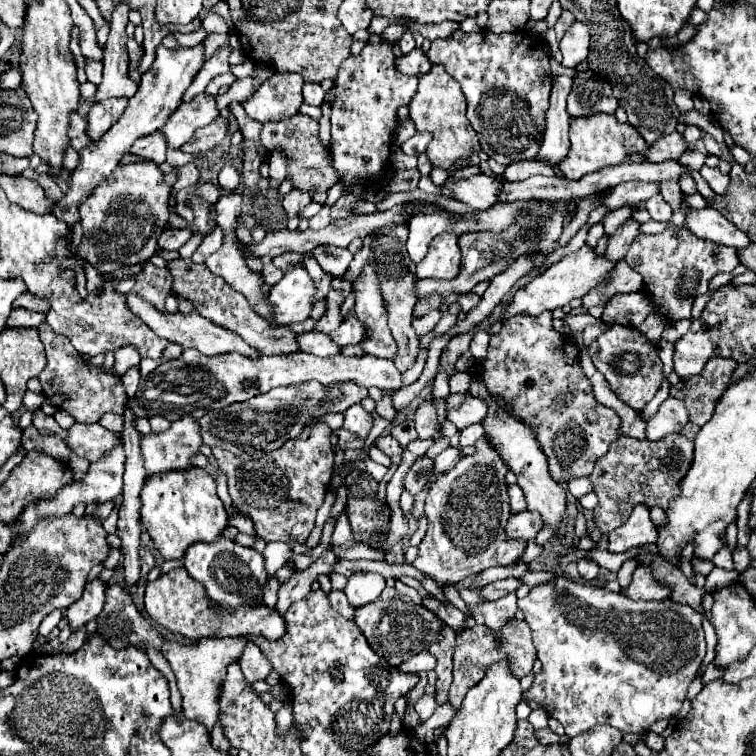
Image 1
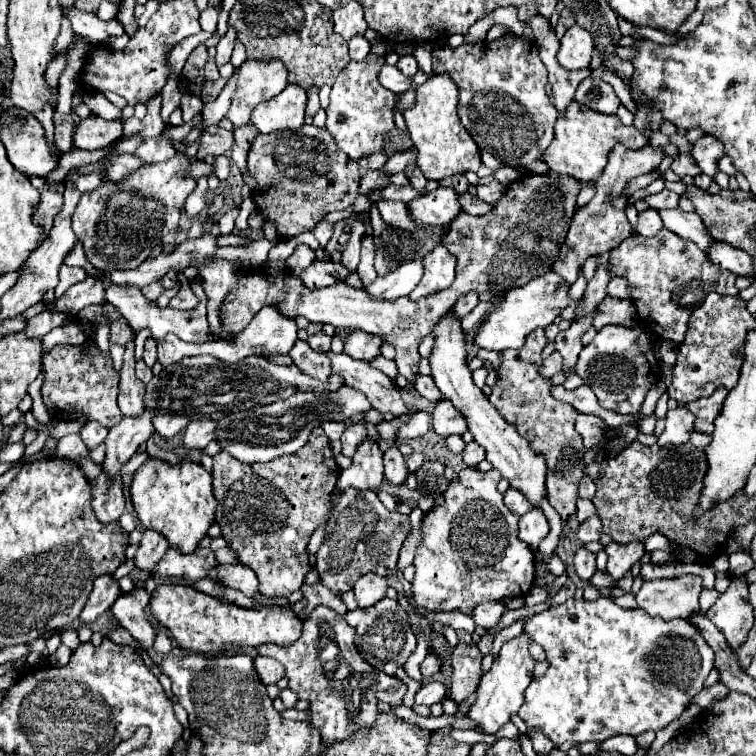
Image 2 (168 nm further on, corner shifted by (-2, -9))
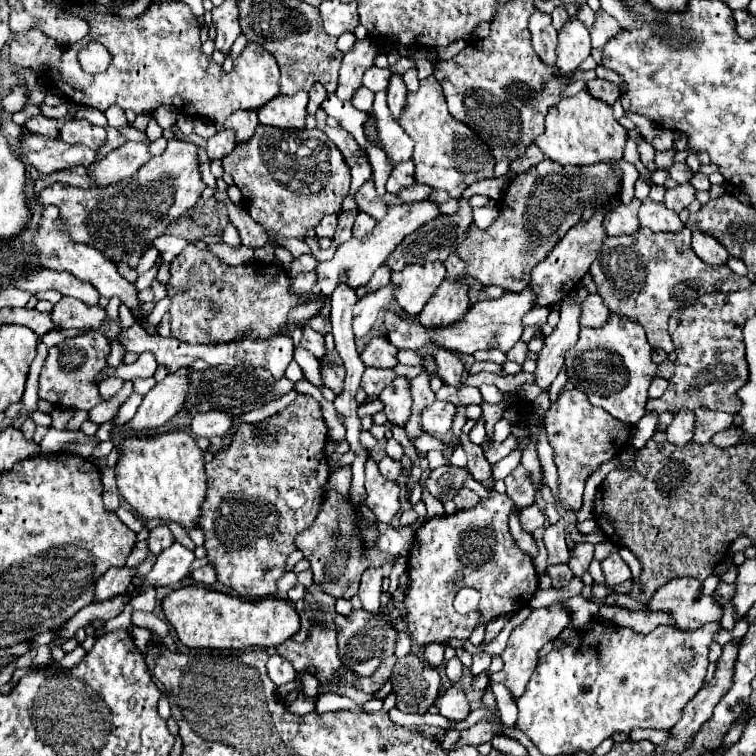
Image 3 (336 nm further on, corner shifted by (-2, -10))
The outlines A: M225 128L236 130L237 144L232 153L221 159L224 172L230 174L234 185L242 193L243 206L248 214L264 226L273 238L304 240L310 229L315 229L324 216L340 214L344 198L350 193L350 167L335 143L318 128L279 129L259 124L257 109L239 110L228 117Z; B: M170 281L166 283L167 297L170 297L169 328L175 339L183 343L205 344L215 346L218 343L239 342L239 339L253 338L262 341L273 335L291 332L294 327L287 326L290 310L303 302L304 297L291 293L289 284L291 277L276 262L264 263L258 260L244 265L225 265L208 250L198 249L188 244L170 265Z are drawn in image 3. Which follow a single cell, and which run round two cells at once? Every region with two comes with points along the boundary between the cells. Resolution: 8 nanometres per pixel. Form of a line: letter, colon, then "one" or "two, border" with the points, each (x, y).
A: two, border (259, 124), (247, 139), (237, 142)
B: one

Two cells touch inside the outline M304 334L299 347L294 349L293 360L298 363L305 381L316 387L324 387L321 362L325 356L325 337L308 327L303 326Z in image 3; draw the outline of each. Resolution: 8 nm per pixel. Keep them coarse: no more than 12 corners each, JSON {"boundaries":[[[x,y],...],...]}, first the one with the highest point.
{"boundaries":[[[303,326],[299,346],[322,361],[325,337]],[[302,347],[294,349],[305,381],[324,387],[321,360]]]}

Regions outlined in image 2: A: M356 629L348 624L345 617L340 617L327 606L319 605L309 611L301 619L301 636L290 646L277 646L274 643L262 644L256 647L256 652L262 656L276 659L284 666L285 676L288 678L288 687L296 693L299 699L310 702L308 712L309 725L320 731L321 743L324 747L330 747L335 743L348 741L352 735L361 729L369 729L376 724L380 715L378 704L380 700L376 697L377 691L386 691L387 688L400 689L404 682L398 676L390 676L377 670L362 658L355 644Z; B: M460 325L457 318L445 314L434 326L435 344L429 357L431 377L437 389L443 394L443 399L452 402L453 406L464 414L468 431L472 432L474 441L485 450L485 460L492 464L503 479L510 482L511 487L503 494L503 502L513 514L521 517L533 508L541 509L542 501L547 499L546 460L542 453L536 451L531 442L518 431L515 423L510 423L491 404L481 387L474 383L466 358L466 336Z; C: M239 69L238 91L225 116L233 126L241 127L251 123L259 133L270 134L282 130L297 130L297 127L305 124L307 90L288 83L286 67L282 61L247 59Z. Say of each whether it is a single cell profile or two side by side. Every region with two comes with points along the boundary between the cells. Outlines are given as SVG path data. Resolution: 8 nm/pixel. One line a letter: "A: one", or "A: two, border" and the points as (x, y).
A: one
B: two, border (511, 488), (517, 489), (533, 507)
C: two, border (289, 83), (277, 94), (262, 101), (250, 113), (250, 122)

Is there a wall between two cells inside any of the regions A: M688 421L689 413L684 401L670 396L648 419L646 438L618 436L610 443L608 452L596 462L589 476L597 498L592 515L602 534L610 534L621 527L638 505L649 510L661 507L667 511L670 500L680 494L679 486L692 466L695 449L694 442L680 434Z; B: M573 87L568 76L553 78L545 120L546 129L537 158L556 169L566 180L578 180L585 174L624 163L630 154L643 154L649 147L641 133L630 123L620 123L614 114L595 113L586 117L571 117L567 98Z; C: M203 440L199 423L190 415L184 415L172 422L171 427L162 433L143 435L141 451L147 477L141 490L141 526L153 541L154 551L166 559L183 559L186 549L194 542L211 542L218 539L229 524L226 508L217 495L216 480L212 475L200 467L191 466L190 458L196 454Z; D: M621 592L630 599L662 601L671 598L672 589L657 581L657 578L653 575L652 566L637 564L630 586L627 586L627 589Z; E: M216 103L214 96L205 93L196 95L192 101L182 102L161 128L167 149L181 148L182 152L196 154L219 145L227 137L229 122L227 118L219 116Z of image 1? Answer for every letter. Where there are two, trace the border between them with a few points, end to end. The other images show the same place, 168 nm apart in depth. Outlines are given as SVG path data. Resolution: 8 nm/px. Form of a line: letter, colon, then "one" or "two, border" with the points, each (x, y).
A: two, border (679, 433), (673, 432), (657, 440), (646, 438)
B: two, border (570, 116), (568, 128), (569, 149), (556, 168)
C: two, border (191, 466), (183, 469), (177, 468), (172, 471), (157, 472), (147, 476)
D: one
E: two, border (219, 116), (208, 124), (197, 128), (181, 148)

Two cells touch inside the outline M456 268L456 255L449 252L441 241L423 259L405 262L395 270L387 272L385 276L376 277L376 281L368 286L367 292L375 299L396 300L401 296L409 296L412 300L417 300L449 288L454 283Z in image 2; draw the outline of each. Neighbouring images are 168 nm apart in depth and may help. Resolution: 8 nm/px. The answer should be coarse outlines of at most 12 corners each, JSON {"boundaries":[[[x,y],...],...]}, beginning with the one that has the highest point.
{"boundaries":[[[442,241],[424,256],[412,300],[447,289],[456,255]],[[423,259],[405,262],[368,286],[375,299],[409,296],[424,274]]]}

